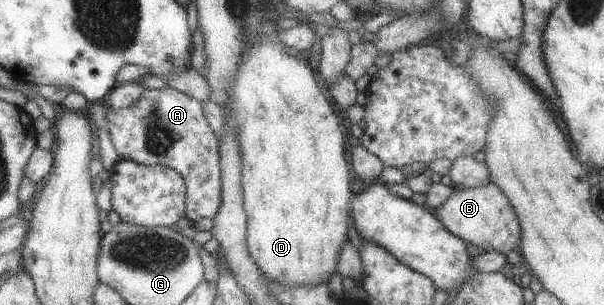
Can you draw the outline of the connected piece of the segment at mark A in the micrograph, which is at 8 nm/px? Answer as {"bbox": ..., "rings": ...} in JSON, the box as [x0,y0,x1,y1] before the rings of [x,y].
{"bbox":[104,85,221,223],"rings":[[[166,85],[161,89],[143,88],[132,106],[105,115],[104,128],[108,131],[108,139],[120,159],[145,166],[163,165],[182,176],[185,187],[185,217],[188,220],[193,223],[204,217],[214,217],[221,202],[217,137],[208,127],[197,99]]]}

